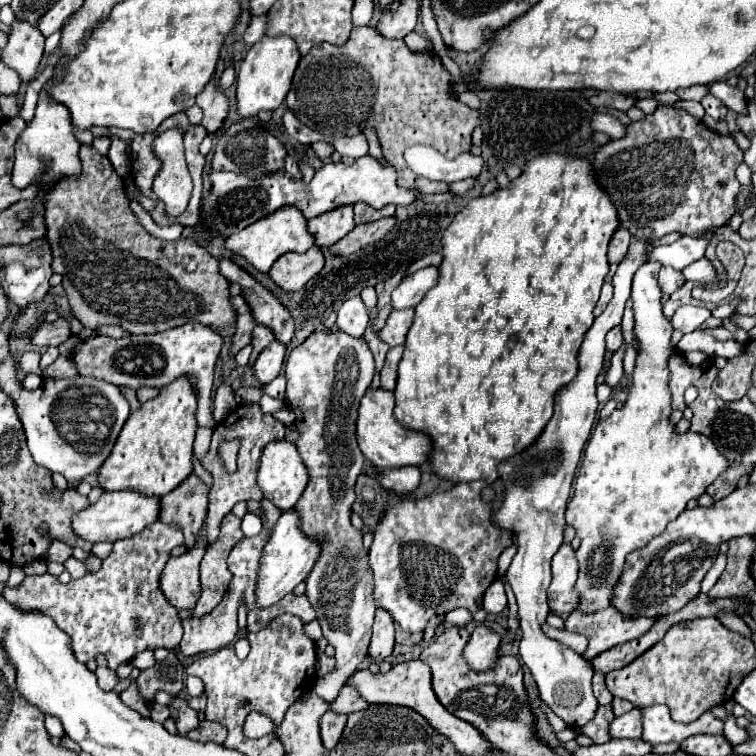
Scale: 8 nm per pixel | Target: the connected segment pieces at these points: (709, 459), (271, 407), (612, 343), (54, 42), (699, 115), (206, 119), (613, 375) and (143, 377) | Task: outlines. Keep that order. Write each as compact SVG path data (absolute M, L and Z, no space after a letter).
M645 262L643 266L639 266L639 270L633 276L631 298L635 310L635 336L639 340L639 356L633 374L633 388L629 390L629 398L621 406L621 410L615 410L609 418L601 420L595 426L585 446L581 464L577 468L573 498L567 504L565 520L569 526L575 528L581 540L581 546L575 552L579 562L579 576L575 584L579 592L579 604L575 610L583 614L593 614L609 608L615 586L625 566L625 556L639 548L645 548L649 540L659 536L667 528L667 524L685 510L691 498L701 496L705 488L729 468L729 460L717 450L711 438L707 438L705 434L695 434L691 430L685 434L675 434L669 422L671 396L667 388L667 380L669 380L667 358L673 354L671 348L673 326L671 322L667 322L667 318L661 312L661 288L657 284L659 268L661 266L657 262Z
M263 396L259 404L261 404L261 410L265 414L273 414L273 412L277 412L277 410L281 410L285 406L283 400L277 400L277 398L271 398L271 396Z
M615 326L613 330L609 330L607 334L607 350L615 352L623 342L623 336L621 336L621 326Z
M61 30L55 32L55 34L51 34L51 36L45 40L45 62L49 62L51 56L55 54L57 46L59 46L59 38L61 38Z
M679 101L672 104L672 107L686 109L688 113L690 113L699 120L702 120L703 117L705 116L705 110L700 102Z
M209 82L205 86L205 90L197 96L197 104L201 106L203 110L203 120L201 120L201 126L213 134L221 128L225 116L227 116L227 110L229 110L229 102L225 98L225 94L215 86L215 82Z
M625 342L611 358L611 368L607 372L607 384L611 388L615 388L619 384L619 380L621 380L621 376L623 376L623 356L625 356Z
M183 324L179 328L171 328L157 334L141 334L141 336L123 336L123 338L109 338L97 336L81 344L81 348L73 354L81 376L91 376L97 380L105 380L117 386L127 388L141 388L153 386L163 388L173 382L177 376L187 374L199 390L199 408L197 408L197 422L199 426L213 428L211 416L211 388L213 388L213 368L215 360L223 348L223 338L211 326L205 324Z

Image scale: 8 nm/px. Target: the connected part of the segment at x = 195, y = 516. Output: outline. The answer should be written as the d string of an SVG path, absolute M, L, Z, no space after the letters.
M191 476L185 484L179 484L173 492L161 498L159 520L163 524L175 524L185 536L187 550L193 548L197 532L207 514L207 488L203 480Z

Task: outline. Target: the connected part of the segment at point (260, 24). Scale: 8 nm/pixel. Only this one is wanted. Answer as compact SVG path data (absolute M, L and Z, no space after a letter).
M261 14L261 16L253 16L243 40L247 46L253 46L255 42L259 42L265 34L267 34L267 26L269 26L269 14Z

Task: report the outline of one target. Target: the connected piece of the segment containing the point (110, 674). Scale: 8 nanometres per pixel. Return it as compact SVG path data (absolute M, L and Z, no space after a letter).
M97 668L97 670L95 670L95 674L97 674L97 678L99 678L101 688L105 688L105 690L115 688L115 684L123 682L123 680L117 676L117 672L115 672L115 670L111 670L111 668Z

